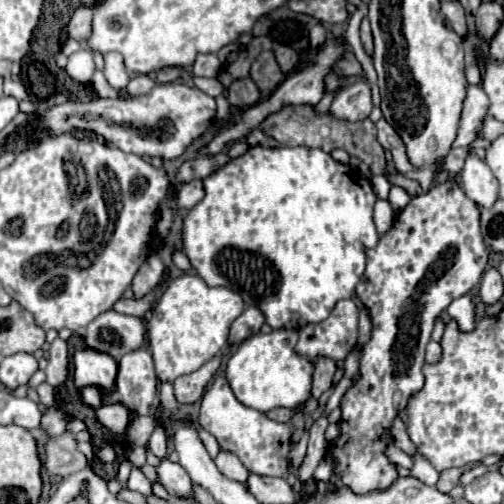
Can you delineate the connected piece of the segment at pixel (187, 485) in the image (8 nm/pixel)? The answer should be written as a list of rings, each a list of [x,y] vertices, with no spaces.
[[[163,459],[161,465],[157,467],[157,473],[161,485],[167,489],[169,495],[179,499],[193,497],[193,481],[179,463],[171,463],[169,459]]]

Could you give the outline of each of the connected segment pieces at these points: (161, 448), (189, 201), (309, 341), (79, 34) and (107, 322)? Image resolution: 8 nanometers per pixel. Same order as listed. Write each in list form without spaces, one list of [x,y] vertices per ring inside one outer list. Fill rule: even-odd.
[[[161,425],[155,427],[155,433],[151,435],[149,439],[149,449],[155,457],[163,459],[165,457],[165,451],[167,451],[167,437],[165,437],[165,429]]]
[[[191,181],[191,183],[185,183],[181,185],[179,193],[177,193],[177,205],[183,207],[183,209],[193,209],[205,195],[205,189],[203,189],[203,181]]]
[[[351,299],[339,301],[325,321],[309,323],[299,331],[297,355],[307,359],[327,357],[341,363],[357,345],[357,317],[359,309]]]
[[[79,7],[69,21],[69,37],[75,41],[87,41],[91,37],[93,13],[89,7]]]
[[[113,309],[91,321],[83,331],[83,339],[89,349],[107,353],[115,359],[131,349],[139,349],[139,345],[147,345],[143,321]]]

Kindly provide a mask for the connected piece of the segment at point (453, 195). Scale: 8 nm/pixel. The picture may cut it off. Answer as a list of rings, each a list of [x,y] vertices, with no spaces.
[[[455,147],[445,157],[443,169],[451,173],[451,181],[443,185],[431,187],[429,193],[423,193],[409,201],[409,205],[395,217],[395,223],[391,231],[387,231],[377,247],[367,249],[367,269],[357,283],[357,297],[361,303],[369,309],[373,331],[369,343],[363,347],[361,355],[361,369],[355,377],[355,383],[345,391],[341,397],[341,419],[339,419],[339,437],[329,443],[327,453],[335,459],[333,475],[339,477],[339,485],[349,487],[353,493],[363,495],[371,491],[381,491],[393,485],[393,481],[399,477],[395,463],[387,457],[387,445],[391,441],[389,429],[393,425],[393,419],[399,411],[407,407],[409,397],[421,391],[423,387],[423,357],[425,357],[425,345],[431,339],[431,329],[435,325],[435,319],[447,305],[469,293],[481,279],[483,269],[487,265],[489,249],[483,243],[483,237],[479,233],[479,207],[467,199],[467,195],[455,185],[455,177],[463,168],[468,155],[469,147]]]

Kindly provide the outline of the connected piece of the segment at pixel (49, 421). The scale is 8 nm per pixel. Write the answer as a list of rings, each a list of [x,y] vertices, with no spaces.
[[[51,407],[43,419],[41,419],[41,427],[47,431],[47,435],[59,435],[65,431],[65,417],[59,409]]]

